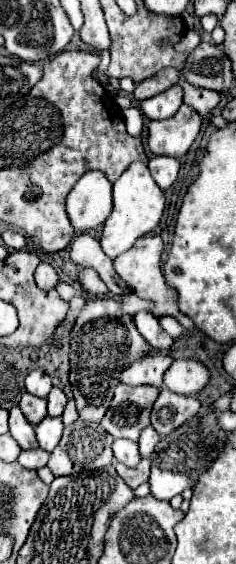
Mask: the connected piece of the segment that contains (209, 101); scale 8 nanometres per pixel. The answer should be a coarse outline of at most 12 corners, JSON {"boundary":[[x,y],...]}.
{"boundary":[[184,79],[183,102],[200,117],[210,115],[220,93],[196,89]]}

